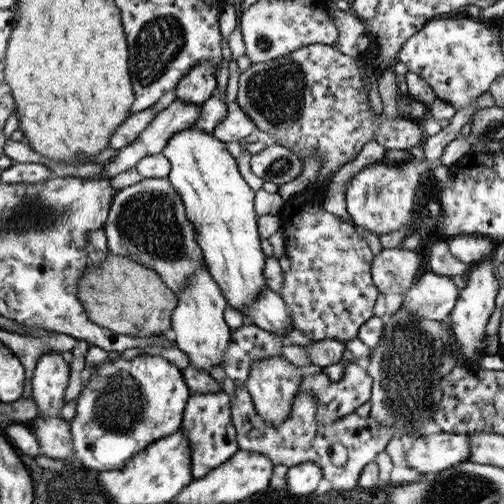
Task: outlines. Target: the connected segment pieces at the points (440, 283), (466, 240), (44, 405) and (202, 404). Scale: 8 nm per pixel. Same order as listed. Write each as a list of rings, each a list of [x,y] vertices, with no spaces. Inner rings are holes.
[[[431,271],[420,276],[420,278],[416,280],[416,286],[410,287],[404,292],[402,305],[406,306],[406,310],[408,310],[410,314],[418,314],[420,319],[426,318],[426,320],[446,322],[458,300],[459,292],[460,288],[456,286],[456,283],[451,277],[440,276]]]
[[[457,235],[446,239],[450,252],[469,266],[482,261],[494,252],[496,242],[486,236]]]
[[[63,353],[43,354],[32,373],[30,389],[38,404],[38,417],[57,416],[64,408],[64,392],[70,380],[70,364]]]
[[[225,391],[193,393],[184,412],[184,424],[180,427],[193,447],[193,477],[204,478],[218,466],[225,465],[240,450],[237,427],[233,426],[230,396]]]

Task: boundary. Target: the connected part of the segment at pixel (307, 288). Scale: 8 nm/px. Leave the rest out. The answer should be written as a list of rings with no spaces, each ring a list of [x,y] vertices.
[[[314,188],[314,200],[305,200],[304,192],[285,201],[279,214],[281,231],[288,244],[288,256],[291,259],[290,270],[283,274],[284,287],[279,295],[284,299],[292,318],[292,324],[312,341],[326,339],[346,342],[358,337],[360,328],[374,317],[377,298],[380,291],[373,276],[370,276],[370,264],[374,254],[368,248],[367,238],[355,225],[347,224],[335,214],[326,212],[323,207],[322,188]]]

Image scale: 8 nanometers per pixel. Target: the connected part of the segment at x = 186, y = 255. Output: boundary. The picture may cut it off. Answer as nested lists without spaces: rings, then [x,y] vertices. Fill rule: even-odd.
[[[168,177],[145,178],[118,190],[102,230],[106,233],[107,251],[133,258],[154,269],[177,295],[184,291],[198,265],[204,262],[204,254],[196,242],[195,227],[188,220],[184,203]]]

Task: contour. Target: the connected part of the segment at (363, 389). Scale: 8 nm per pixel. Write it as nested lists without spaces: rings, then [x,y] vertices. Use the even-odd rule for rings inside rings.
[[[344,362],[344,366],[344,376],[337,382],[324,382],[323,372],[316,375],[306,374],[300,388],[298,388],[297,395],[302,395],[302,393],[317,395],[317,421],[322,426],[329,426],[337,422],[338,417],[345,417],[350,413],[354,413],[359,406],[370,400],[374,379],[368,375],[368,369],[356,362]],[[324,400],[326,400],[328,406],[324,406]]]

